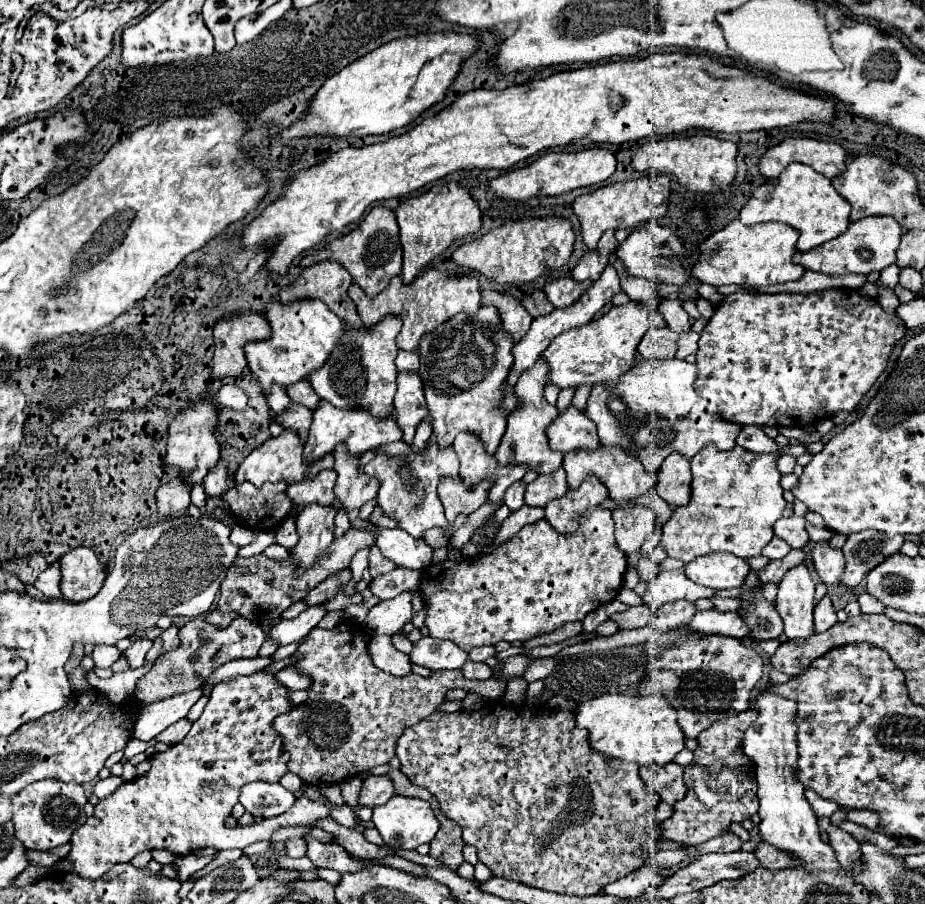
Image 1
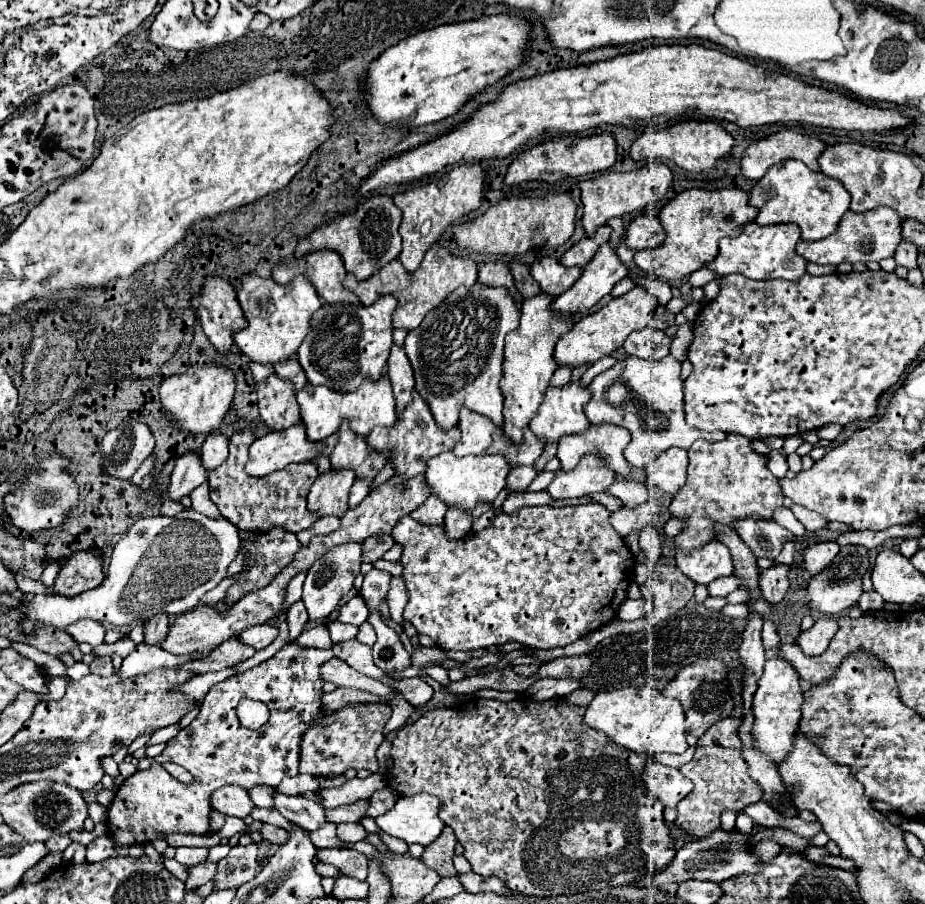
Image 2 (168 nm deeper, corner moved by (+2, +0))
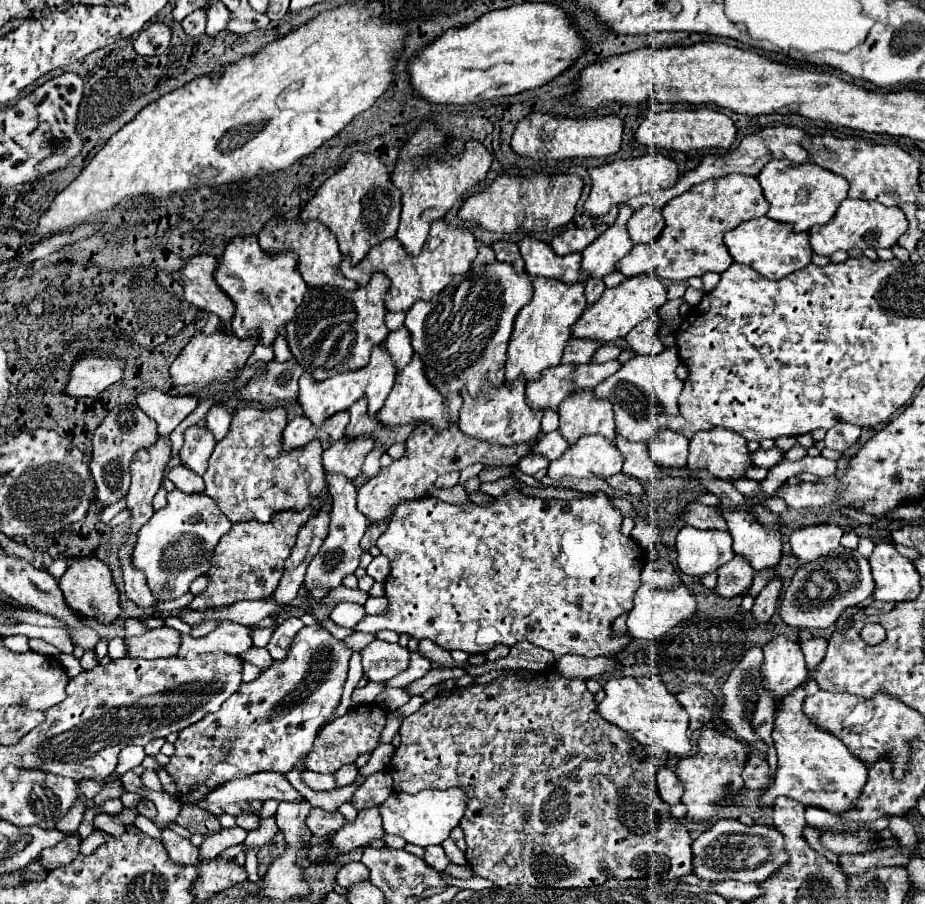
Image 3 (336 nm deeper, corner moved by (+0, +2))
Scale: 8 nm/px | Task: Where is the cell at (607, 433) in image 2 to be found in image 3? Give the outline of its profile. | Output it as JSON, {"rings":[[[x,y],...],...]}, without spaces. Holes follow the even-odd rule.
{"rings":[[[579,390],[559,406],[559,430],[575,444],[585,434],[603,434],[615,440],[615,414],[609,400],[595,398],[593,390]]]}

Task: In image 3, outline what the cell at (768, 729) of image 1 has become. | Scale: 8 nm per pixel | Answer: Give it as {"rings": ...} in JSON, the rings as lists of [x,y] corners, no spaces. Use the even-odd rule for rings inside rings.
{"rings":[[[775,636],[763,646],[763,652],[763,686],[765,690],[771,690],[773,700],[779,702],[807,678],[803,652],[799,648],[799,642],[785,636]]]}

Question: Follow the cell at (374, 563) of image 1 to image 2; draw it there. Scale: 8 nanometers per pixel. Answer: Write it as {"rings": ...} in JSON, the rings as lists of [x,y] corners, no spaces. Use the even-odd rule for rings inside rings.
{"rings":[[[381,534],[381,536],[371,536],[367,538],[361,546],[363,546],[363,562],[373,564],[377,560],[383,558],[383,554],[393,546],[395,542],[391,540],[391,534]]]}

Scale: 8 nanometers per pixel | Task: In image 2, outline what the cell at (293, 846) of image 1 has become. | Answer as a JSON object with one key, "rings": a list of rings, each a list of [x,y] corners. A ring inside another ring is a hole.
{"rings":[[[265,824],[263,830],[261,830],[261,836],[263,836],[267,842],[283,844],[283,840],[287,840],[287,830],[275,828],[275,826],[271,826],[271,824]]]}

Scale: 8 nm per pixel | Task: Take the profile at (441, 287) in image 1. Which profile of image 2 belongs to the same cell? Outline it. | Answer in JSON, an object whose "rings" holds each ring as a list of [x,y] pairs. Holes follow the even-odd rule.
{"rings":[[[435,244],[427,250],[421,266],[413,274],[407,274],[405,268],[401,266],[401,262],[393,260],[383,270],[379,270],[377,276],[371,276],[363,282],[355,280],[355,276],[351,276],[351,274],[347,274],[343,280],[343,286],[349,292],[357,294],[357,298],[361,300],[363,306],[371,306],[377,298],[381,298],[385,294],[395,296],[397,298],[397,310],[393,316],[395,328],[403,328],[407,332],[415,330],[421,324],[421,320],[425,318],[425,314],[435,310],[455,288],[459,288],[459,286],[473,288],[475,284],[477,284],[477,264],[467,256],[451,256],[439,244]]]}

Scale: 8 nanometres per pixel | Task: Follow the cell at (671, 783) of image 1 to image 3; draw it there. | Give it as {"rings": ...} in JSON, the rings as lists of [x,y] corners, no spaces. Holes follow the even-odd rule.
{"rings":[[[659,768],[657,770],[657,790],[661,794],[661,798],[669,804],[669,806],[675,806],[681,802],[681,796],[683,796],[683,786],[681,786],[681,780],[673,774],[673,770],[669,768]]]}

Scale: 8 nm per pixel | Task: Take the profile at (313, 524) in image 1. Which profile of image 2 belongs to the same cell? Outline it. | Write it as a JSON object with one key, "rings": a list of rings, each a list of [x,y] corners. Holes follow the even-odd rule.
{"rings":[[[329,470],[327,474],[321,474],[307,496],[307,508],[309,512],[317,514],[317,518],[323,516],[343,516],[347,512],[347,500],[349,490],[355,482],[355,474],[351,470]]]}

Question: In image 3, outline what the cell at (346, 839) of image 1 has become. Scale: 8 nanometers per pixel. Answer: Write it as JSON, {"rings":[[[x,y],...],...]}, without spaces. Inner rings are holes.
{"rings":[[[261,772],[249,778],[237,778],[233,782],[225,782],[207,794],[207,800],[215,806],[239,804],[243,806],[249,800],[277,800],[277,802],[299,802],[303,796],[289,784],[289,780],[281,774]]]}

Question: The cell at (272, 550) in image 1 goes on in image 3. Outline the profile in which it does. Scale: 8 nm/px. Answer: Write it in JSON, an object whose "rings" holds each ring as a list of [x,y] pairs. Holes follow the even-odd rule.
{"rings":[[[173,466],[167,474],[167,478],[175,484],[175,488],[183,492],[203,492],[205,484],[199,474],[193,474],[193,470],[187,470],[185,466]]]}

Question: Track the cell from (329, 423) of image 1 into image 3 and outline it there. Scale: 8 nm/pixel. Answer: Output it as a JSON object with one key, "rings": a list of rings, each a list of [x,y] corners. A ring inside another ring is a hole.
{"rings":[[[375,346],[369,366],[361,368],[361,370],[353,370],[353,372],[345,372],[345,374],[335,374],[333,378],[327,378],[323,382],[313,380],[313,376],[309,372],[303,372],[303,376],[299,378],[299,404],[305,412],[305,416],[319,426],[325,418],[333,416],[339,410],[347,410],[355,400],[367,396],[369,398],[369,414],[377,414],[381,410],[381,406],[385,404],[385,398],[389,396],[393,384],[395,384],[395,376],[397,376],[397,368],[393,366],[393,360],[389,358],[387,350],[383,346]]]}

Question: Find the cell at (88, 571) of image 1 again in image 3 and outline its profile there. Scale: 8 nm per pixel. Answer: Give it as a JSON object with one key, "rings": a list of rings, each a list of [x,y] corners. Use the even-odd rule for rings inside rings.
{"rings":[[[95,556],[73,560],[67,568],[67,572],[61,576],[59,586],[63,590],[65,602],[79,614],[97,618],[103,624],[111,624],[121,616],[121,604],[119,604],[119,588],[113,582],[111,570],[105,562],[97,560]]]}

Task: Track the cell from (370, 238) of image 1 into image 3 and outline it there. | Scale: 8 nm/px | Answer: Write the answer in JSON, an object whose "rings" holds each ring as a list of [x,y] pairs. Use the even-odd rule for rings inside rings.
{"rings":[[[355,152],[341,170],[317,188],[315,196],[305,204],[301,220],[317,220],[325,224],[335,234],[341,254],[351,254],[351,260],[357,264],[375,244],[397,234],[399,214],[401,190],[393,186],[387,166],[373,154]]]}

